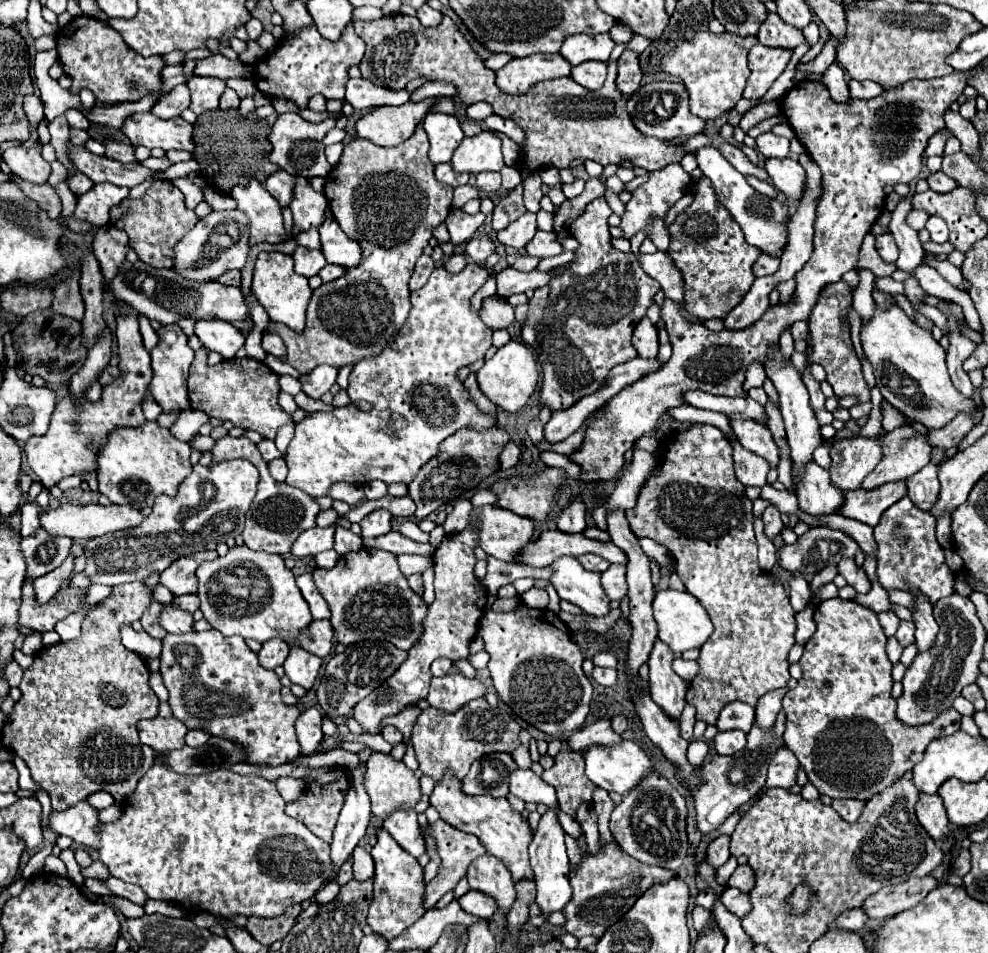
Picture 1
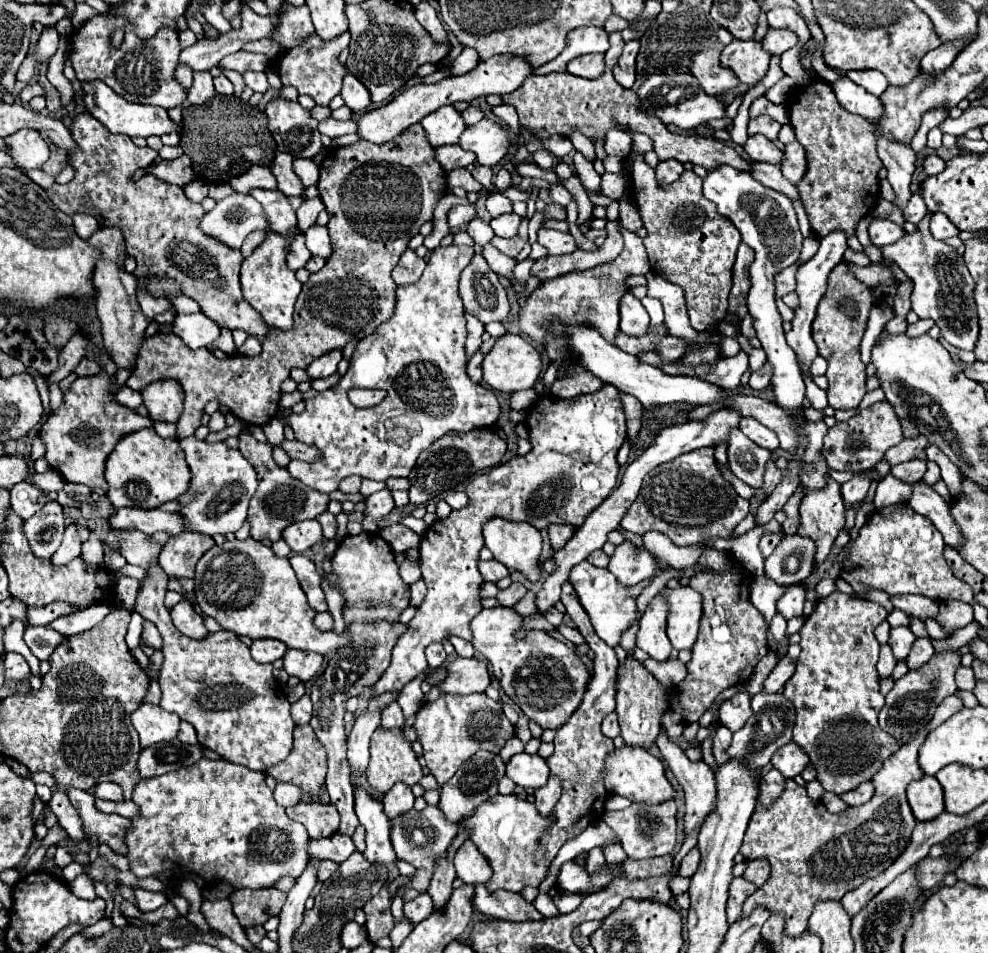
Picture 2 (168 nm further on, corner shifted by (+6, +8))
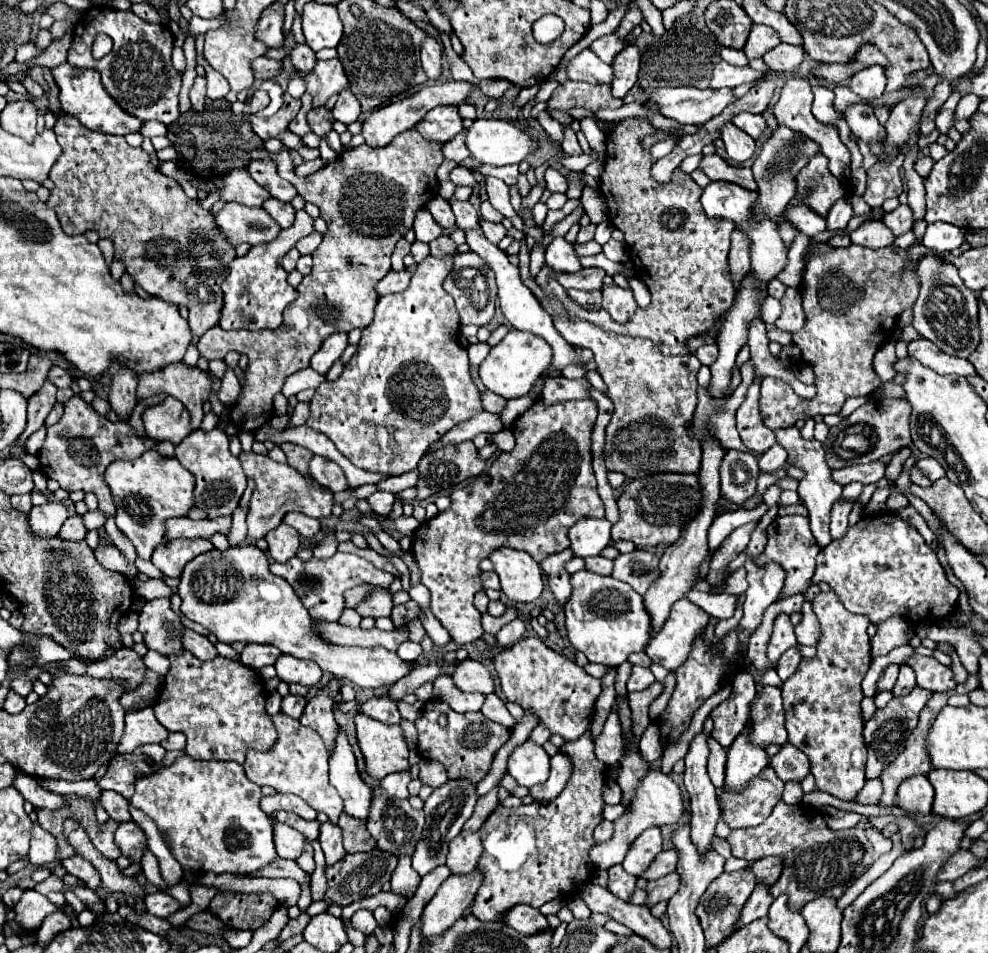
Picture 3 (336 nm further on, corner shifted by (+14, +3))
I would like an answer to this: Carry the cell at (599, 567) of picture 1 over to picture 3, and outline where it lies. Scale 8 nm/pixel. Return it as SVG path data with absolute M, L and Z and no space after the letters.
M600 555L598 557L586 557L584 561L586 561L586 569L592 573L598 573L598 575L610 575L612 567L614 567L614 563L610 559L600 557Z

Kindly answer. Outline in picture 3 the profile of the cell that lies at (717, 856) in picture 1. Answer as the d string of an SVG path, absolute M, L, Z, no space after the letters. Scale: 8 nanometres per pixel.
M670 873L662 879L656 879L656 881L648 881L646 885L646 907L652 907L660 901L668 901L676 889L678 889L678 873Z

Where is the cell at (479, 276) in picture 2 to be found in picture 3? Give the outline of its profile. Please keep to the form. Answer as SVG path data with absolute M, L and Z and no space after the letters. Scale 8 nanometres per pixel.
M474 251L454 255L454 267L444 281L444 289L454 297L462 325L482 327L482 325L488 325L490 319L494 317L494 303L496 303L496 291L498 291L496 279L490 267L486 267L486 263Z

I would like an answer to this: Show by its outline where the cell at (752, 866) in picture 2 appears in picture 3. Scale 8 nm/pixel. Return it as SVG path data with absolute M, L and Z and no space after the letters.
M766 857L766 859L760 859L756 861L752 867L750 867L756 875L758 881L766 883L766 885L774 885L782 873L782 859L778 857Z

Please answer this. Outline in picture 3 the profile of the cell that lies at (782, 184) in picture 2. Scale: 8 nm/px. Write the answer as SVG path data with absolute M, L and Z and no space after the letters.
M798 205L798 207L790 207L786 211L786 219L790 219L790 223L804 235L814 237L822 231L826 231L826 219L824 215L818 215L816 211L810 211L810 207Z

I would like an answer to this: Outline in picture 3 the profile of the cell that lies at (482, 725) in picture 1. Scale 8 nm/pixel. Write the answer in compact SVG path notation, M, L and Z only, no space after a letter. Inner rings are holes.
M432 699L424 705L422 717L416 719L418 727L418 753L424 759L440 761L450 779L470 779L470 783L478 785L486 773L492 767L496 751L510 739L510 731L490 719L486 719L482 713L456 713L448 707L448 703ZM446 715L448 725L440 727L438 717Z

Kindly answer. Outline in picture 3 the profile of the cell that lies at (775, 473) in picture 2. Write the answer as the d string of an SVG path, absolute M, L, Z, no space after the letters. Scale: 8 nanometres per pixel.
M774 443L760 459L758 459L758 465L762 471L770 473L770 471L776 471L778 467L782 467L786 463L788 455L786 455L786 449L780 445L780 443Z

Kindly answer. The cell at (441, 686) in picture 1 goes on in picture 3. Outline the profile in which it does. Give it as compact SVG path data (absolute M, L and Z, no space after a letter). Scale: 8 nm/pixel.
M464 661L452 675L456 687L466 693L494 693L494 679L480 661Z

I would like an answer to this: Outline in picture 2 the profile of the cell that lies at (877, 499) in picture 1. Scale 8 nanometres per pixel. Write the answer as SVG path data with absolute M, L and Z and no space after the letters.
M910 460L898 466L892 466L892 476L900 478L906 484L918 482L918 478L922 478L926 472L926 462L924 460Z

